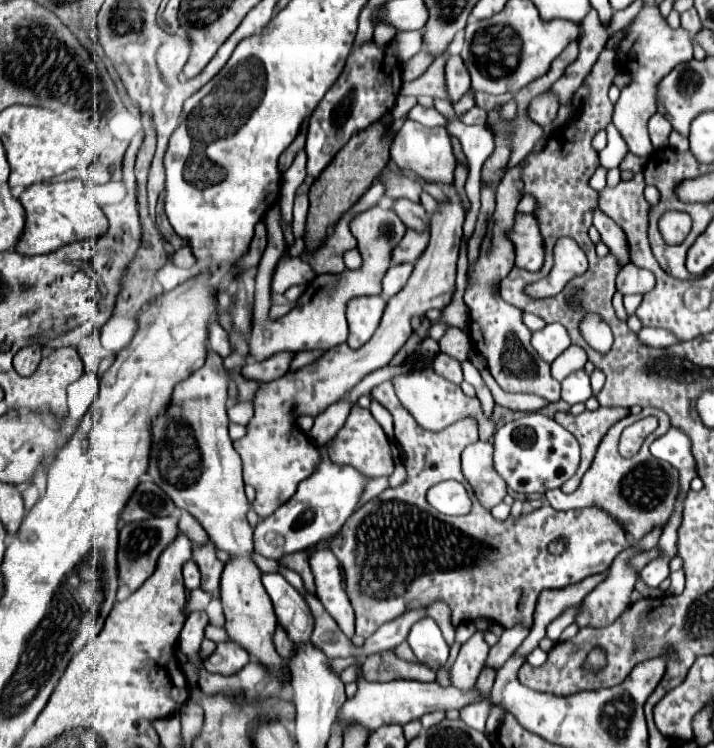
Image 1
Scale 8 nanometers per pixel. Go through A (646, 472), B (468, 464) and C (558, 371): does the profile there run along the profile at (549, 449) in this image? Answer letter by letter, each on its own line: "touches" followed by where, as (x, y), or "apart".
A: touches (552, 488)
B: touches (494, 465)
C: apart

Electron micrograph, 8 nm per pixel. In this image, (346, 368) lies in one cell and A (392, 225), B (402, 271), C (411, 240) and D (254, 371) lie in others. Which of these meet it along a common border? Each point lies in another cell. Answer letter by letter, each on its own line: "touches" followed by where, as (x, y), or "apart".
A: touches (335, 346)
B: touches (403, 284)
C: touches (425, 248)
D: touches (275, 379)

